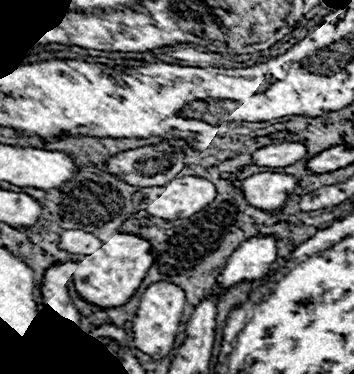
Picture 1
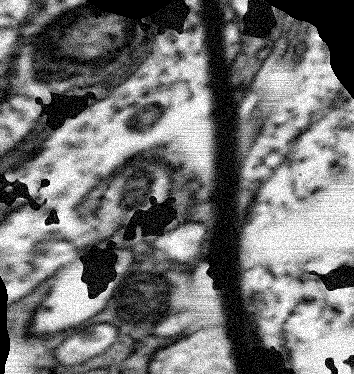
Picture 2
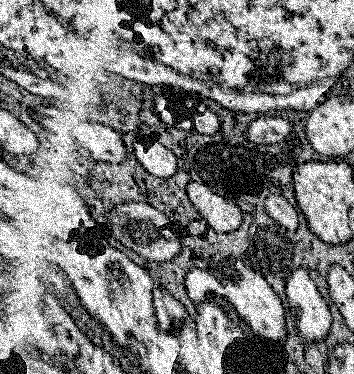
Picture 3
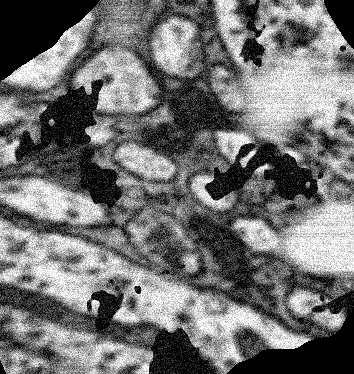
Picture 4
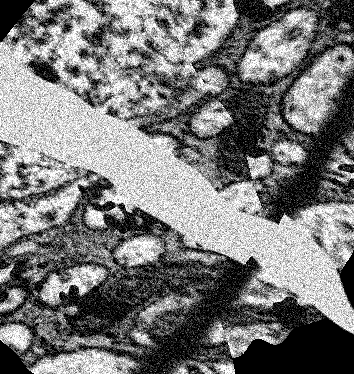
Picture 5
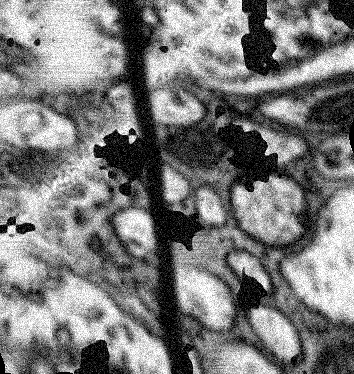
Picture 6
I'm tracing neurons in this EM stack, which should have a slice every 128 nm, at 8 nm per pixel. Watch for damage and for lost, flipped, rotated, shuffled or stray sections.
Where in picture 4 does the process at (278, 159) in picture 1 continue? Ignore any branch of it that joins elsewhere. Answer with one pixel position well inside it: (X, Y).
(260, 237)

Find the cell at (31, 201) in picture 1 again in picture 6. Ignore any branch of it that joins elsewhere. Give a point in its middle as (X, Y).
(203, 296)

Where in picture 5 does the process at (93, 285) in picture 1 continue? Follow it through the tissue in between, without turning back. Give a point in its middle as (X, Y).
(331, 95)

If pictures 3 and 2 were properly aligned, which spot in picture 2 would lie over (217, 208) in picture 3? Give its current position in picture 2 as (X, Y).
(174, 241)

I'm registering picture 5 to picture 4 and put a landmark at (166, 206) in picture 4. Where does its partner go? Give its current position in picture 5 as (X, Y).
(195, 266)

